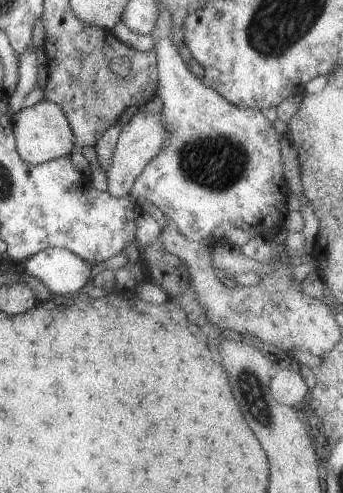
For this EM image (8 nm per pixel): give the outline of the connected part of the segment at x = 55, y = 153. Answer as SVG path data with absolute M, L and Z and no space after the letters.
M44 99L30 108L23 108L20 112L16 112L11 118L17 152L27 164L45 164L59 157L69 157L74 151L74 134L58 104Z

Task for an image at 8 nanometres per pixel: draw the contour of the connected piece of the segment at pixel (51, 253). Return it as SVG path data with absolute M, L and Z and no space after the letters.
M46 248L26 262L24 274L34 276L54 295L78 293L90 279L93 265L64 248Z

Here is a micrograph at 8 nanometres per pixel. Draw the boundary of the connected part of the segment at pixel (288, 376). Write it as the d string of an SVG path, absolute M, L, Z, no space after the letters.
M282 366L270 382L270 393L282 405L294 407L302 402L309 391L299 370L288 370Z

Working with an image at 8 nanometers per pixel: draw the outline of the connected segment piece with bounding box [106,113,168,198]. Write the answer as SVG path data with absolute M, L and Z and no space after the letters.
M135 114L130 120L129 124L122 127L121 135L116 142L112 160L110 160L110 168L106 170L106 178L108 179L108 191L116 198L127 196L136 181L140 176L140 172L146 168L146 164L158 156L158 152L162 150L164 138L168 136L160 114Z

